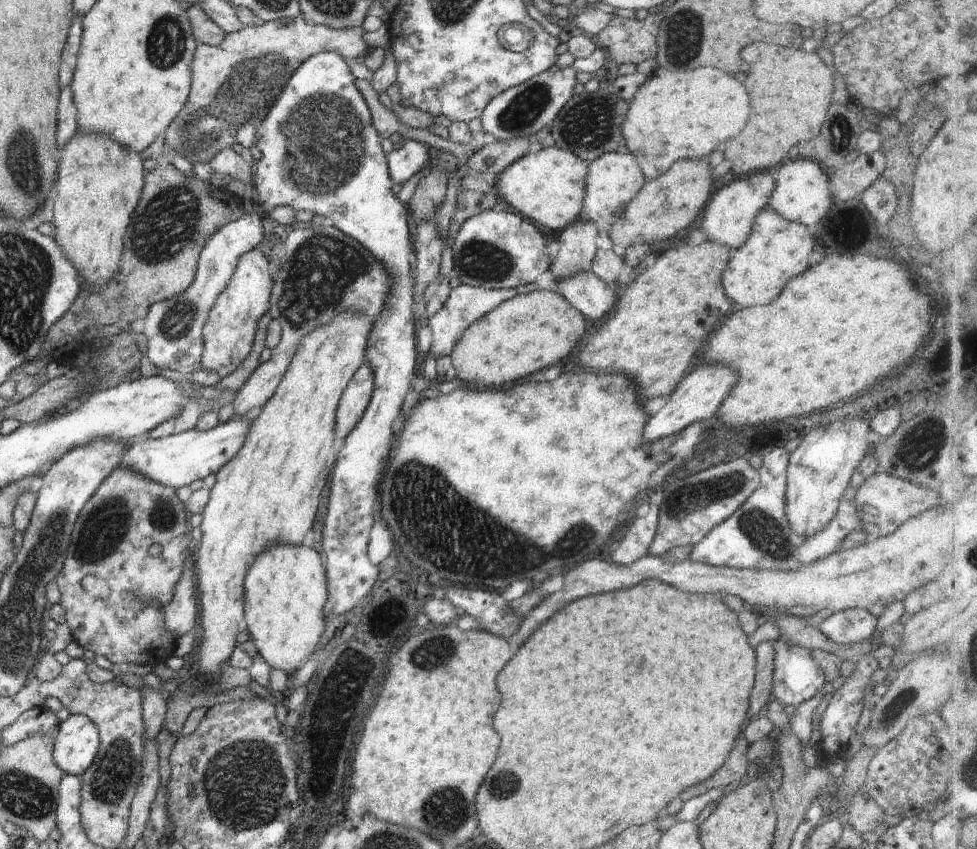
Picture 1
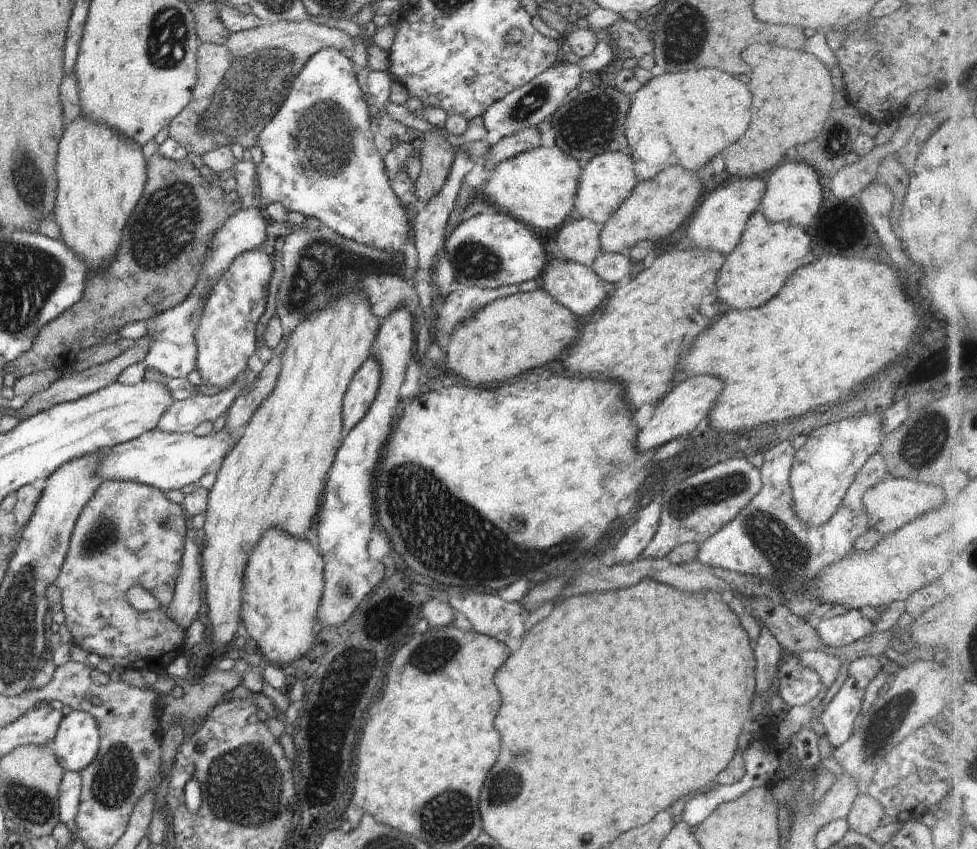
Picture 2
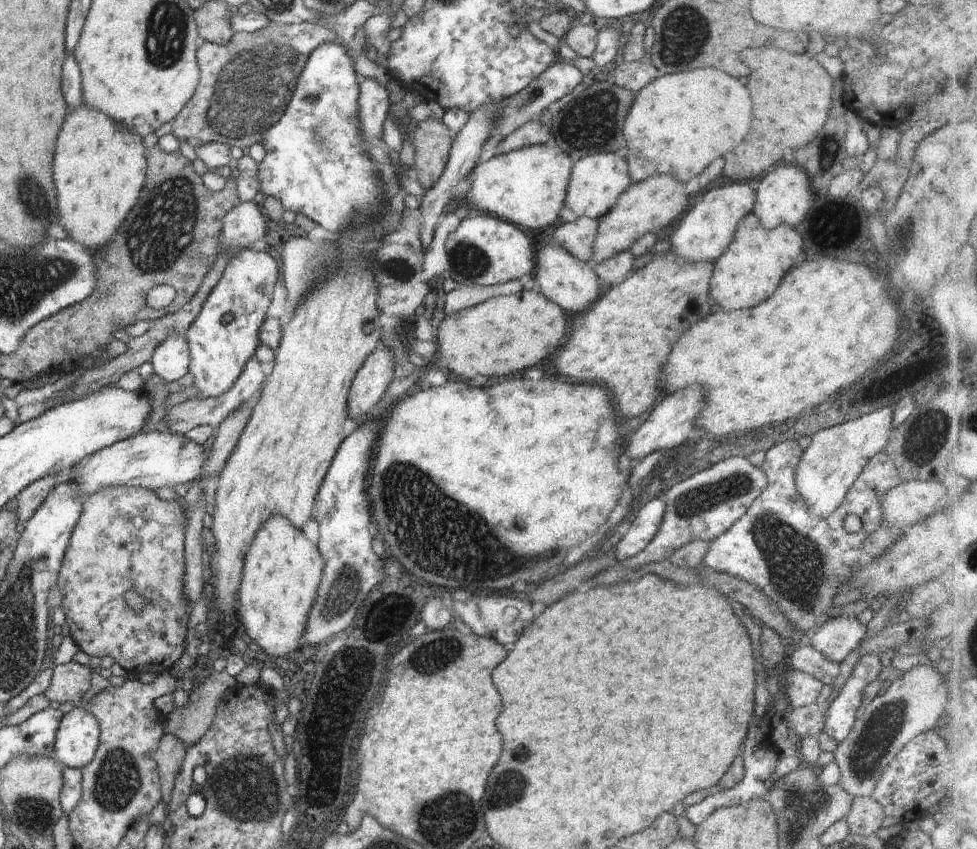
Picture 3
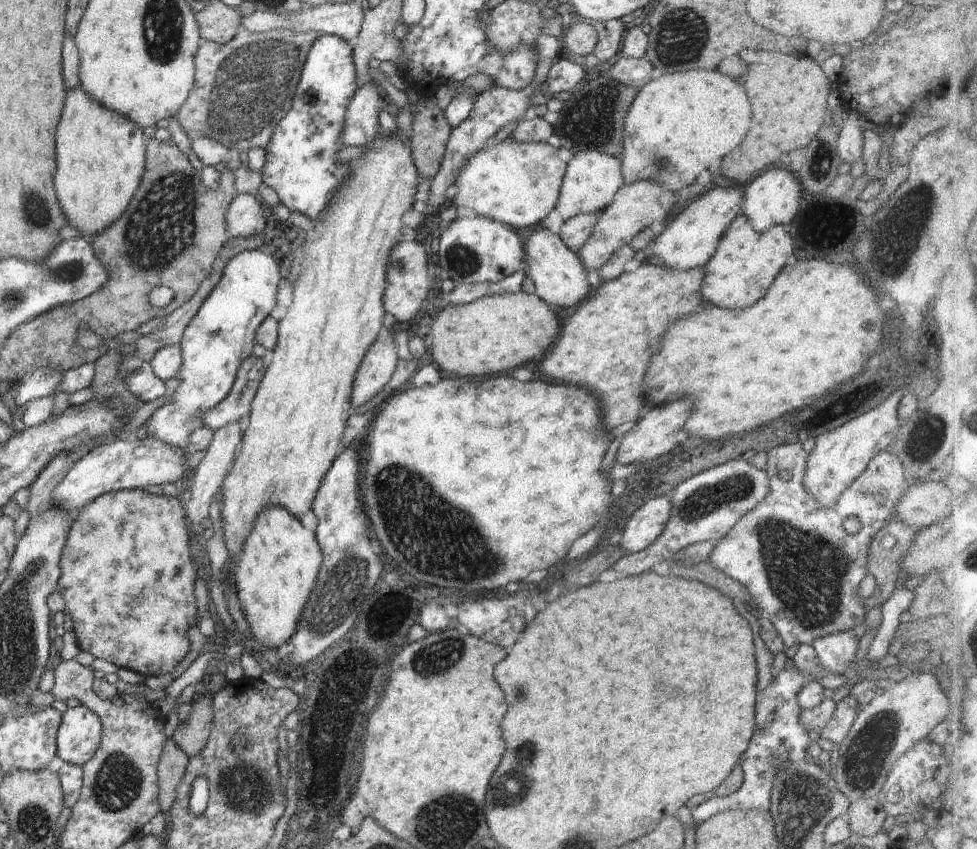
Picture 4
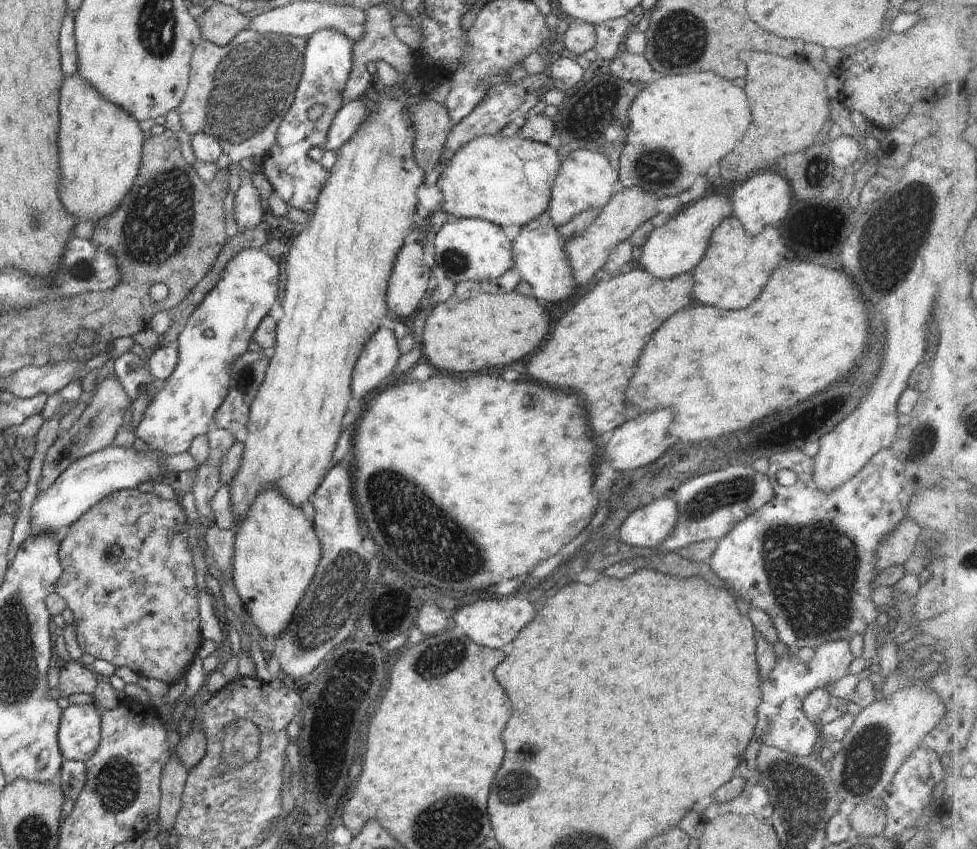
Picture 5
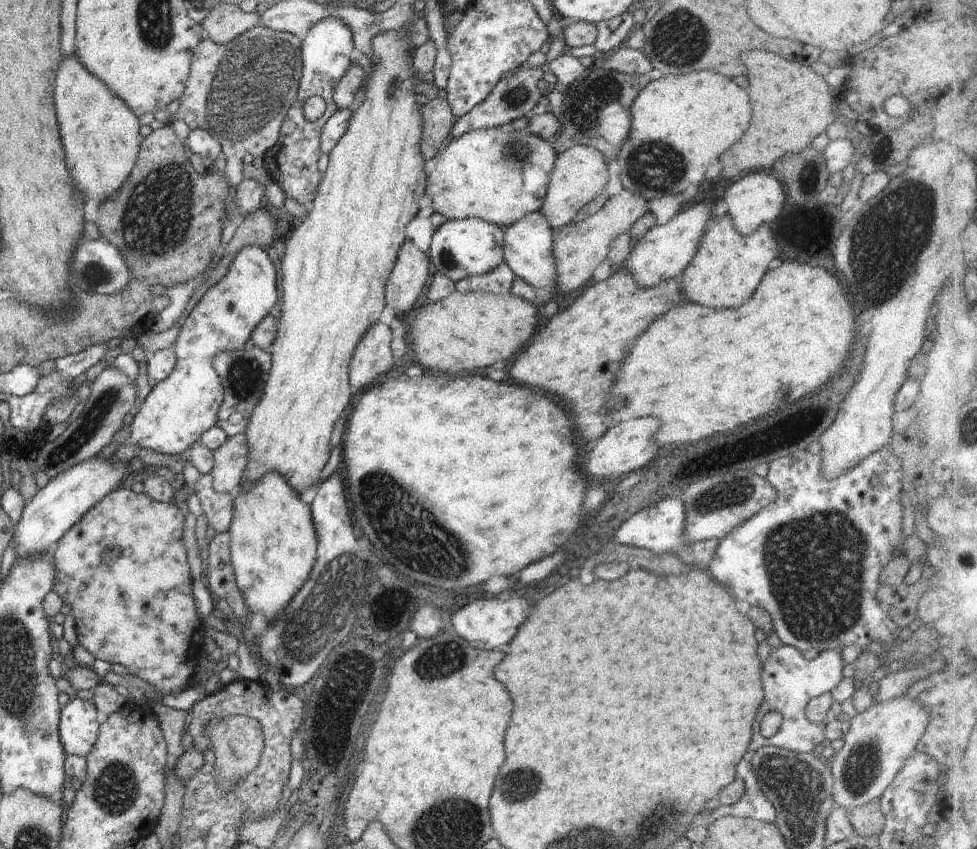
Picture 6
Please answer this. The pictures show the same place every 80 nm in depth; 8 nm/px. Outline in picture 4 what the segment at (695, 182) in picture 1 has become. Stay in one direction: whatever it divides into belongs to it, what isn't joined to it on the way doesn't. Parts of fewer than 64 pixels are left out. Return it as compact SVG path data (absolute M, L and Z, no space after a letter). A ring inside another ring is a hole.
M641 180L621 186L616 191L612 204L598 214L599 219L591 237L576 253L587 271L602 268L616 250L621 246L629 245L641 230L651 227L653 223L662 223L664 218L668 219L668 213L675 205L675 196L676 192L665 189L658 181Z

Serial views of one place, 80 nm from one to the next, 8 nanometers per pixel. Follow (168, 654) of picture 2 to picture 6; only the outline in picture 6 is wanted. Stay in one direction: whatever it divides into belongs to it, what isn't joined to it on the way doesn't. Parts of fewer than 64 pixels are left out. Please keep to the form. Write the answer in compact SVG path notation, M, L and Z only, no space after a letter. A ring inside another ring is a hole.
M118 488L112 490L100 502L94 504L60 538L60 541L54 546L52 551L52 560L54 568L56 568L56 576L54 576L53 591L55 591L61 600L70 605L71 614L74 616L76 624L76 638L78 644L83 646L92 656L98 660L106 661L111 664L120 664L128 669L130 675L138 676L140 680L148 682L148 686L154 686L156 692L161 696L177 696L188 694L193 682L193 677L196 674L196 668L199 666L199 661L206 653L205 631L202 625L202 620L198 616L195 598L193 596L192 582L193 578L190 572L190 566L187 558L187 551L183 544L183 523L185 515L183 506L174 502L162 503L154 501L148 494L133 492L131 489Z

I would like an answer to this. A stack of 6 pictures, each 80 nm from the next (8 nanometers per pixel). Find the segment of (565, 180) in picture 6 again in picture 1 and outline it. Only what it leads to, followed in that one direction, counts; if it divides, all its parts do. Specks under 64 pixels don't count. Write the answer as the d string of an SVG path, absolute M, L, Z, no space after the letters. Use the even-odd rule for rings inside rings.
M603 154L588 165L583 219L594 222L602 230L610 228L645 182L643 170L638 166L633 154Z

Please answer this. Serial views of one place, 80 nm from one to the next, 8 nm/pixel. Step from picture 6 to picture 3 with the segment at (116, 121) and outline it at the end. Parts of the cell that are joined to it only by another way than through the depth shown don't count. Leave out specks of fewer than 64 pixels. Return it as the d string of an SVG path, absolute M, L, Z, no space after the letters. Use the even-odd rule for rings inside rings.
M82 104L65 117L54 154L54 182L58 190L58 222L66 230L67 239L81 244L91 254L104 249L114 240L126 214L138 202L138 192L147 179L147 150L143 138L130 132L119 122L99 110Z

